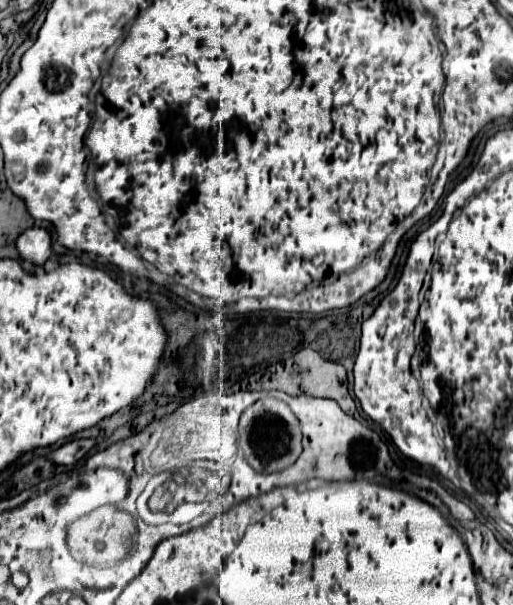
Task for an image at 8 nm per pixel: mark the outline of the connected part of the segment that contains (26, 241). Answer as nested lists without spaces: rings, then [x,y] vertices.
[[[44,227],[26,229],[18,237],[16,247],[18,247],[22,259],[32,261],[34,265],[42,265],[52,255],[52,237],[50,237],[50,231],[44,229]]]

